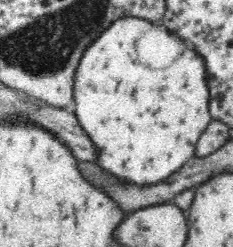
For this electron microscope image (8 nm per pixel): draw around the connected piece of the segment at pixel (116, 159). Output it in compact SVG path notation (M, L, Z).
M121 17L113 21L81 55L73 91L74 104L70 109L77 116L79 126L99 149L99 167L119 181L153 185L167 179L189 162L201 133L212 123L205 60L161 22L138 17Z

